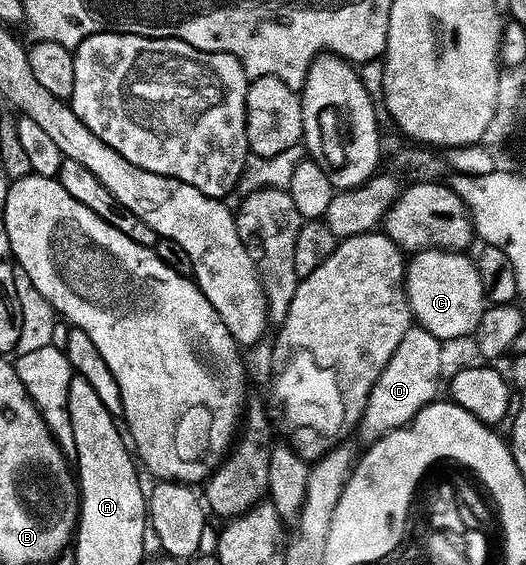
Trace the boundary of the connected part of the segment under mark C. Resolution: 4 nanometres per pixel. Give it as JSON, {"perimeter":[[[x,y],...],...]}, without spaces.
{"perimeter":[[[420,250],[415,258],[406,263],[405,285],[407,288],[407,303],[411,306],[414,321],[424,326],[433,336],[440,340],[447,338],[463,338],[474,335],[477,324],[485,309],[485,299],[481,288],[481,276],[477,272],[474,261],[463,252],[453,250]]]}

